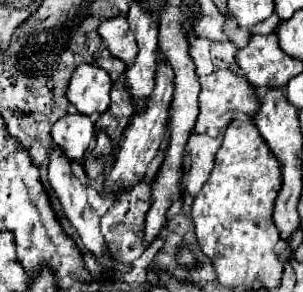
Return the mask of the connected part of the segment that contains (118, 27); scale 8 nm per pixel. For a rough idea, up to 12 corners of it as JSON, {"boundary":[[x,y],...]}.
{"boundary":[[125,17],[99,25],[99,37],[109,53],[131,65],[137,43]]}

